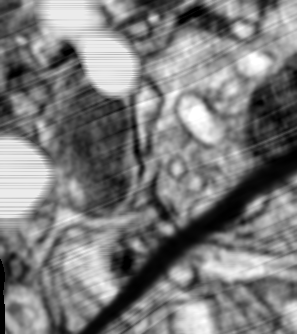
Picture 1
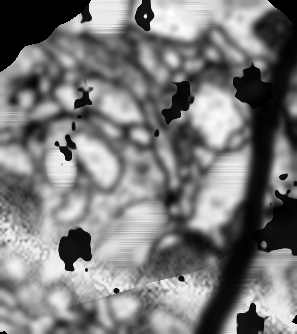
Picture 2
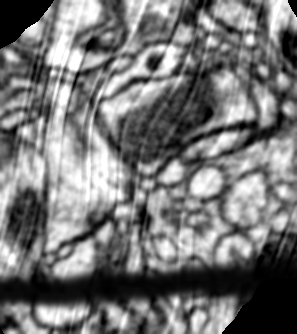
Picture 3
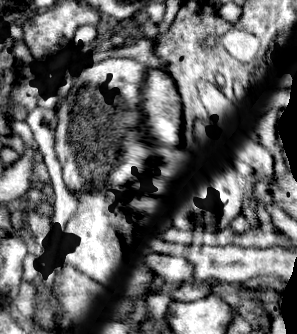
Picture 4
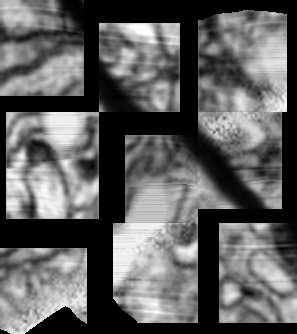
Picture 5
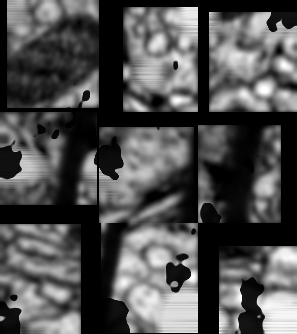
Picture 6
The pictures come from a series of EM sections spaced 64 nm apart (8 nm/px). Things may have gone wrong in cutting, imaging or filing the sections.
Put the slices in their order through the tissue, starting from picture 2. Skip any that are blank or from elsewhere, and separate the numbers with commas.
2, 3, 4, 1, 6, 5

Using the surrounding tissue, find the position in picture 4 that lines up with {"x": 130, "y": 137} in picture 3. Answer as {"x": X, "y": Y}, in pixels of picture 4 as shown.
{"x": 94, "y": 163}

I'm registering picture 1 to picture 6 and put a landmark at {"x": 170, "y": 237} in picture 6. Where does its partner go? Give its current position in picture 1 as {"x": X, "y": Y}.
{"x": 218, "y": 42}

